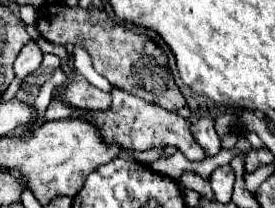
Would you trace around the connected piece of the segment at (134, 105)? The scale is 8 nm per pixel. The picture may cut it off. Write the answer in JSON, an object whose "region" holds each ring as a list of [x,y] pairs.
{"region":[[[113,89],[111,95],[113,95],[111,109],[97,111],[89,119],[93,125],[99,127],[101,137],[107,143],[119,143],[131,151],[147,151],[151,147],[159,147],[159,145],[175,145],[191,161],[205,159],[203,149],[199,149],[199,145],[195,145],[195,139],[191,137],[191,123],[185,117],[179,117],[177,113],[171,113],[159,105],[147,103],[147,101],[143,101],[131,93],[125,93],[121,89]]]}

